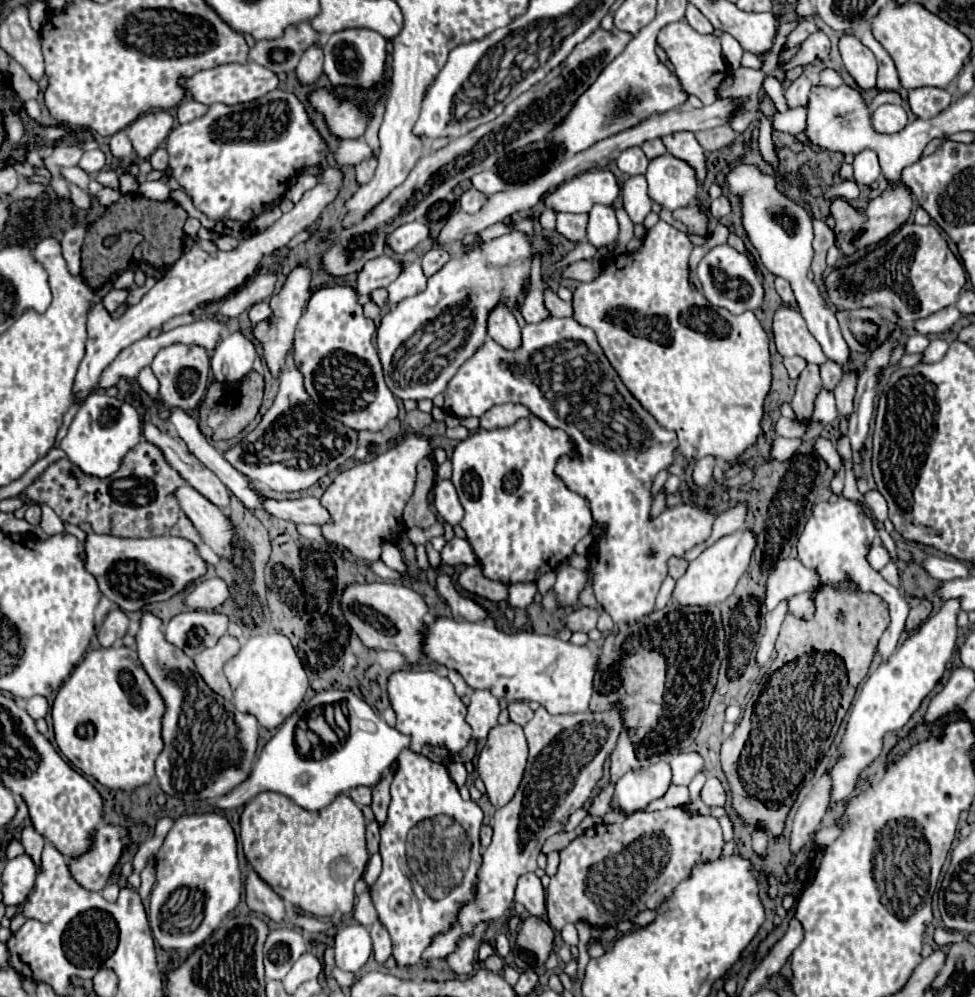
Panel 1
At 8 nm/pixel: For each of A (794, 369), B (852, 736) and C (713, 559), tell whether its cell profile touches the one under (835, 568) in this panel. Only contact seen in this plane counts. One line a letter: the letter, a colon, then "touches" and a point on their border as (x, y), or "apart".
A: apart
B: touches (890, 654)
C: apart

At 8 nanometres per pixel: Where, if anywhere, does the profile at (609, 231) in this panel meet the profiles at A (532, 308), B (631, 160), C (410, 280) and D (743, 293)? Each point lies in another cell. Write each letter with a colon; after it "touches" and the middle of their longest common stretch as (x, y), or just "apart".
A: apart
B: apart
C: apart
D: apart

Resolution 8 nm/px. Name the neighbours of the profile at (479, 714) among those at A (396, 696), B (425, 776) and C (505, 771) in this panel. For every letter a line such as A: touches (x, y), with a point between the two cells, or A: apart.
A: touches (468, 723)
B: apart
C: touches (490, 729)

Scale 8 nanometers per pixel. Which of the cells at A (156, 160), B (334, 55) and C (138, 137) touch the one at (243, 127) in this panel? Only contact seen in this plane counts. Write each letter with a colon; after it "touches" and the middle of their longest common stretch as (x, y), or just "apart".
A: touches (168, 155)
B: apart
C: touches (168, 133)

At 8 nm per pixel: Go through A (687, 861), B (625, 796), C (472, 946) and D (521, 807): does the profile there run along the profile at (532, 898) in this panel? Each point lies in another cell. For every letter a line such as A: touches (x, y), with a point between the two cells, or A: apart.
A: touches (545, 903)
B: apart
C: apart
D: touches (522, 875)

